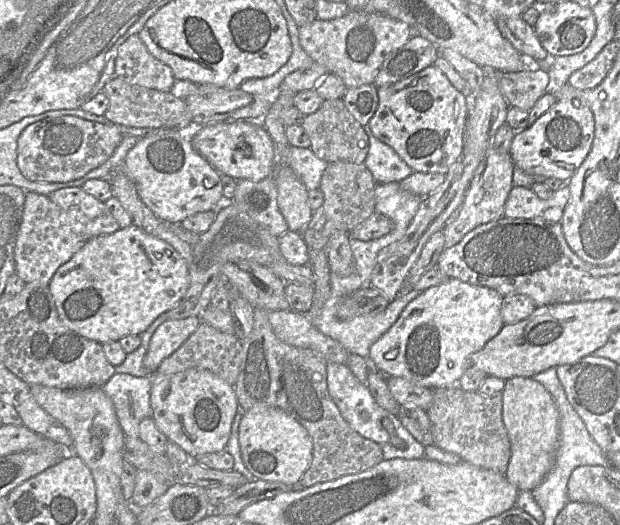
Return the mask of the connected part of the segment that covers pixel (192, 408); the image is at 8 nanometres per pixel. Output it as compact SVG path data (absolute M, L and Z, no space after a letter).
M191 368L185 371L160 377L151 382L151 417L167 440L179 445L191 458L205 453L225 450L230 436L231 425L237 412L237 398L234 386L205 369Z

